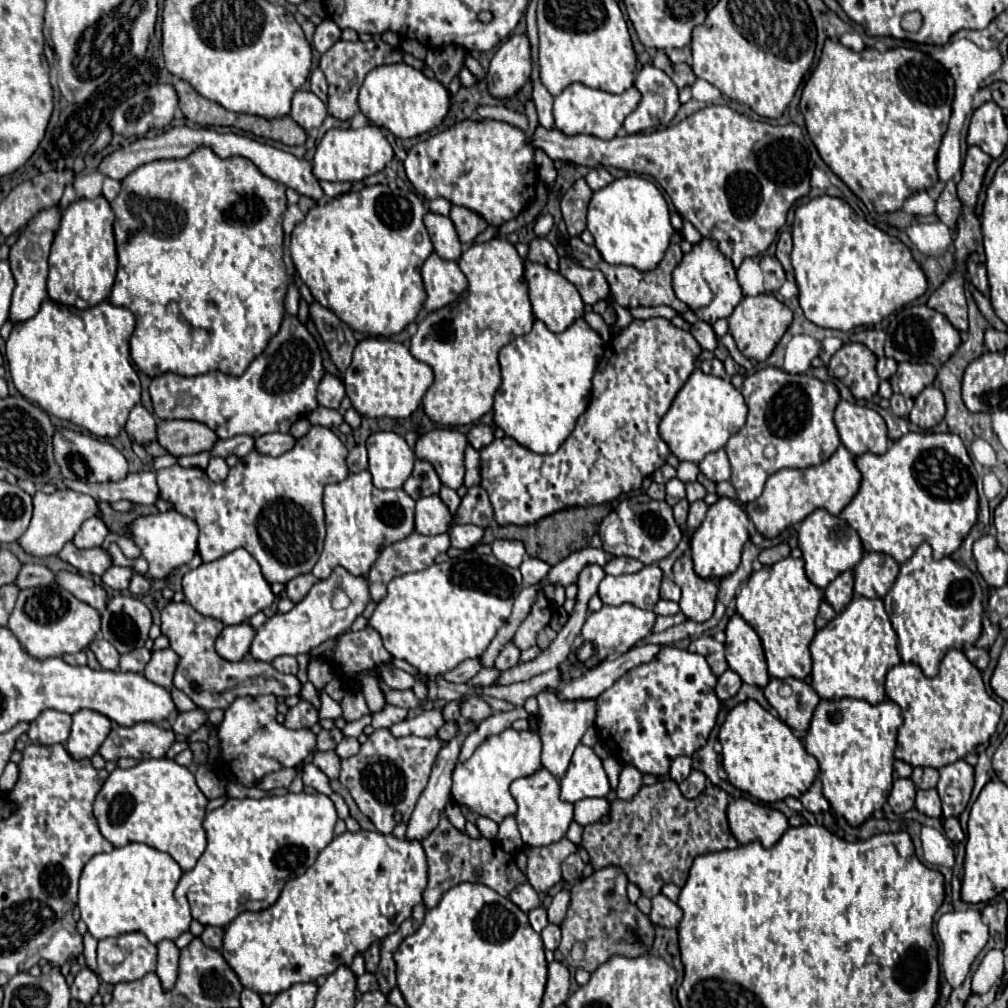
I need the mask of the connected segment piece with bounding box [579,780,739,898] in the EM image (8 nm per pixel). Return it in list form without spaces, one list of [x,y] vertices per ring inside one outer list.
[[[663,780],[655,786],[643,786],[631,800],[613,800],[609,822],[585,826],[579,846],[587,850],[593,870],[609,864],[621,866],[629,882],[637,884],[643,896],[653,898],[665,884],[683,886],[699,854],[739,846],[727,824],[727,804],[729,796],[719,786],[709,784],[697,798],[687,800],[677,782]]]

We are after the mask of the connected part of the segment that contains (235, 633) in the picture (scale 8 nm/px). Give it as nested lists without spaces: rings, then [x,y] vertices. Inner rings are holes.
[[[249,622],[225,626],[223,632],[217,636],[217,654],[225,660],[237,662],[249,654],[249,642],[253,642],[255,628]]]

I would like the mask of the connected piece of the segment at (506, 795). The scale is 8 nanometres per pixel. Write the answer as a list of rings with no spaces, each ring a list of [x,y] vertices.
[[[507,728],[497,736],[489,736],[473,752],[473,756],[459,764],[453,772],[453,798],[471,808],[473,812],[487,816],[495,822],[501,822],[505,816],[515,814],[517,804],[509,792],[509,784],[517,778],[531,776],[541,768],[541,738],[531,730],[517,732]]]

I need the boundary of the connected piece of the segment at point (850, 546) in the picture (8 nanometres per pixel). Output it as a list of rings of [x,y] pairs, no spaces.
[[[815,510],[801,522],[799,548],[803,552],[807,578],[819,588],[825,588],[845,570],[853,570],[857,562],[863,558],[863,544],[859,534],[845,520],[829,514],[827,510]]]

